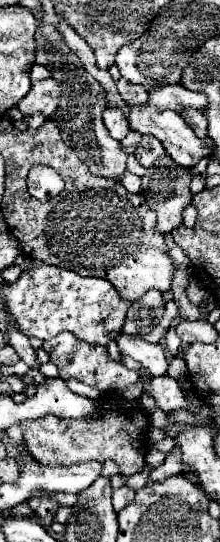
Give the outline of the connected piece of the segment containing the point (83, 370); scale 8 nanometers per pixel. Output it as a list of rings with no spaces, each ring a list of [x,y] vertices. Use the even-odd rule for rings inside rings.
[[[62,332],[46,340],[42,348],[50,354],[50,362],[58,366],[62,380],[72,378],[80,380],[92,388],[98,388],[102,396],[98,398],[98,410],[84,418],[64,420],[48,414],[38,420],[26,420],[22,428],[30,456],[50,466],[70,466],[86,460],[98,460],[98,462],[114,460],[120,468],[120,474],[124,476],[140,472],[144,468],[144,456],[148,450],[146,438],[150,422],[140,404],[128,402],[122,396],[128,386],[140,380],[138,370],[128,370],[126,366],[114,362],[106,346],[92,346],[86,342],[78,342],[78,338],[74,338],[70,332]]]

